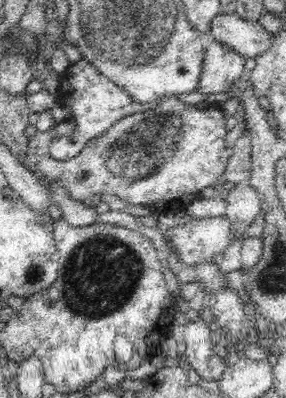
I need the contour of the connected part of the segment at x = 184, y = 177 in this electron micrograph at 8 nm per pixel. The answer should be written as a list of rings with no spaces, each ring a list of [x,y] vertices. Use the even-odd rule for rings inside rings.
[[[173,95],[162,98],[146,112],[132,113],[118,120],[104,134],[90,140],[82,151],[65,162],[52,158],[49,151],[50,143],[52,139],[69,136],[74,132],[76,127],[74,118],[55,123],[52,128],[44,132],[37,130],[33,136],[28,137],[25,155],[22,155],[19,160],[22,160],[21,164],[32,173],[40,171],[46,177],[53,177],[64,186],[74,200],[83,201],[86,198],[97,200],[100,194],[112,194],[128,204],[134,206],[142,204],[156,214],[174,213],[184,210],[200,196],[204,188],[215,184],[221,173],[224,173],[233,150],[226,147],[226,133],[228,132],[226,119],[220,105],[210,104],[199,110],[195,105],[183,104],[176,95]]]

